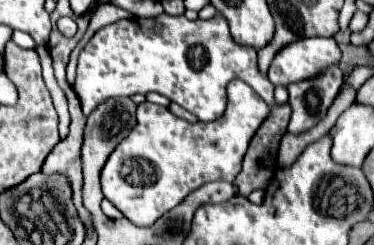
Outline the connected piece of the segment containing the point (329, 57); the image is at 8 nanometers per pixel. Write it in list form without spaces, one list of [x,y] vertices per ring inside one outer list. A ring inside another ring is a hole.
[[[334,38],[296,40],[282,48],[268,68],[268,78],[274,86],[288,86],[320,74],[324,68],[340,60],[340,50]]]

